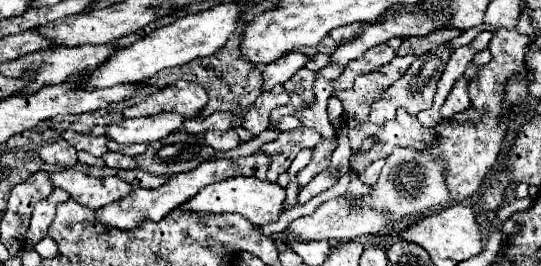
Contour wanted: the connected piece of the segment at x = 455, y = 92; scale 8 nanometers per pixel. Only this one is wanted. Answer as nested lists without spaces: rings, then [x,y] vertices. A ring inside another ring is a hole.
[[[458,79],[450,91],[450,95],[446,97],[446,105],[444,105],[444,117],[450,119],[452,115],[466,111],[470,107],[470,99],[468,99],[468,81],[466,79]]]

